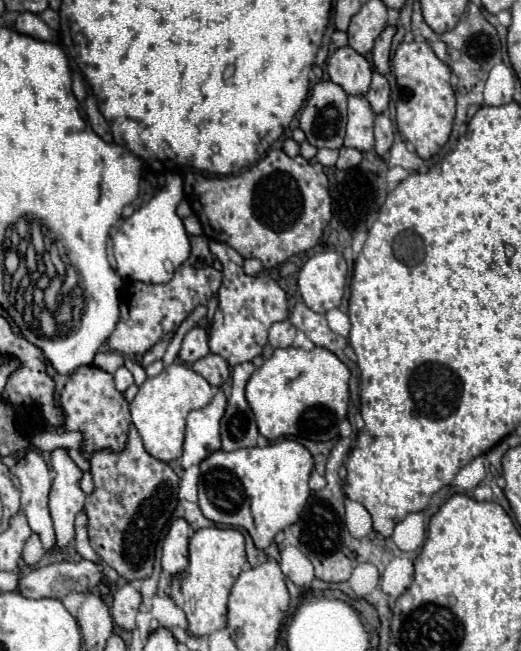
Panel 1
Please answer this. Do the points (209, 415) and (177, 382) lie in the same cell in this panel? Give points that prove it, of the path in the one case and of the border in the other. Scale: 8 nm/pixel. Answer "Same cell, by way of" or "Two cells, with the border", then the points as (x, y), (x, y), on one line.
Two cells, with the border (177, 461), (182, 455), (188, 414), (192, 410), (199, 410), (207, 406), (213, 400), (216, 390)

